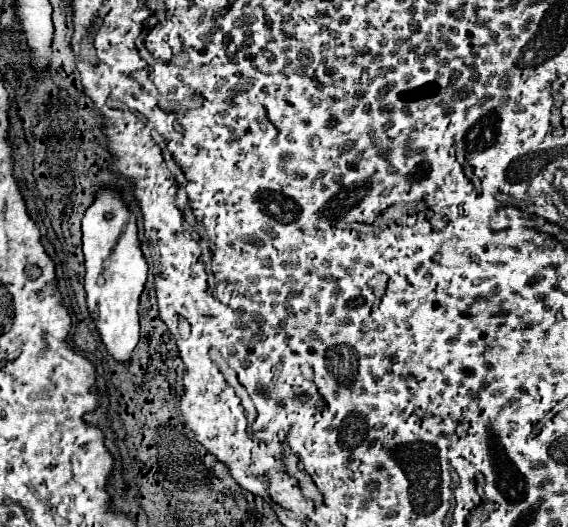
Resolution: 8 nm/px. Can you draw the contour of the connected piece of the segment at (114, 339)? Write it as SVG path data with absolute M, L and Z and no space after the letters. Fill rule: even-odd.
M103 188L83 218L85 292L87 310L97 324L101 342L113 360L127 366L139 342L139 296L147 280L147 262L139 250L135 216L125 208L119 194Z

